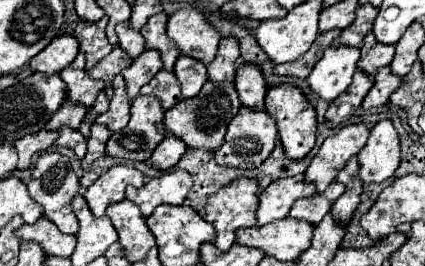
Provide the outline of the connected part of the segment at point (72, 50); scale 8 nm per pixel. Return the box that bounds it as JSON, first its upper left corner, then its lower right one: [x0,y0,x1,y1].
[29,35,79,75]

